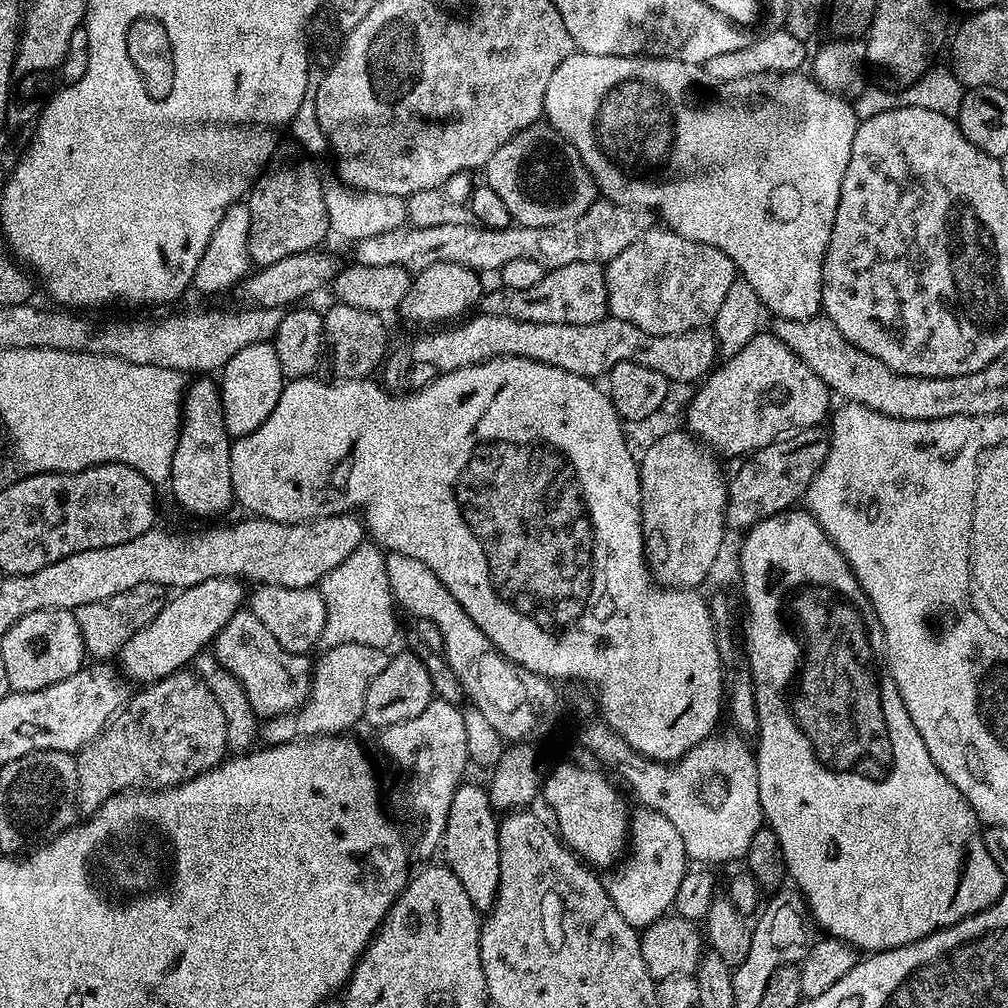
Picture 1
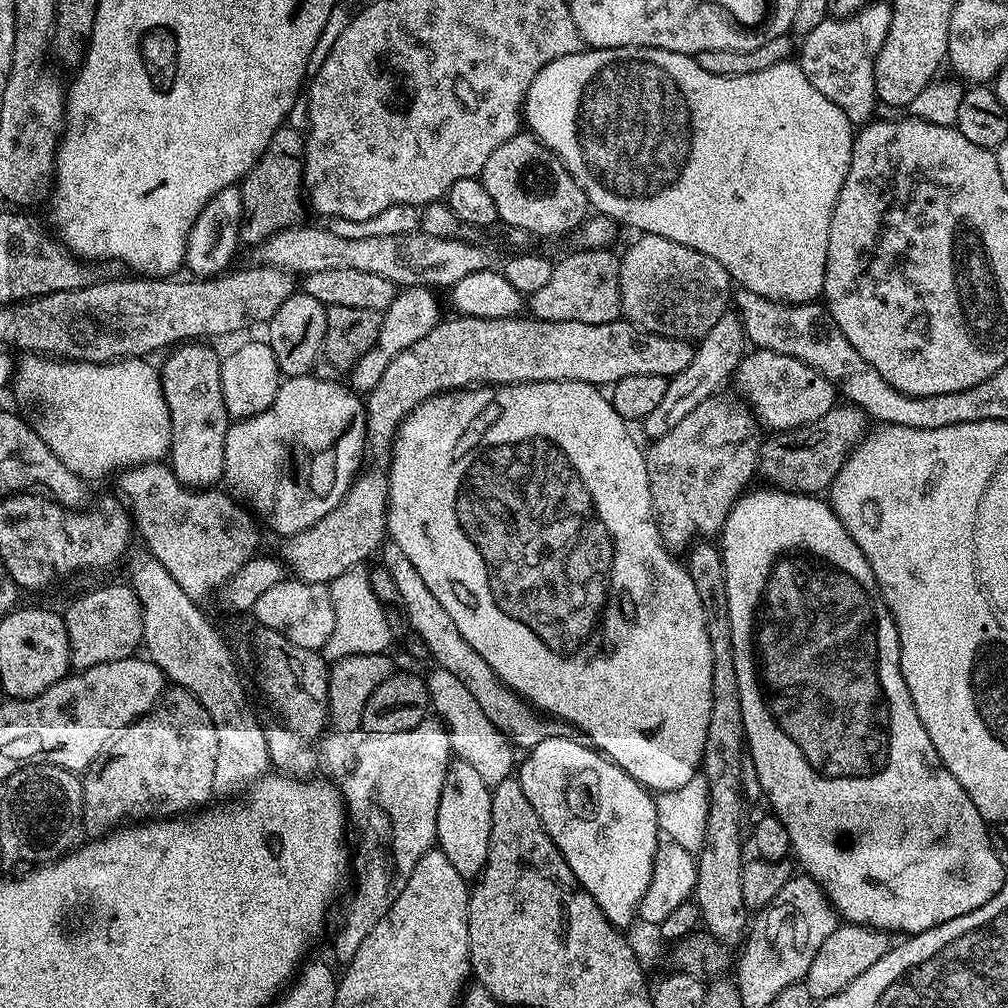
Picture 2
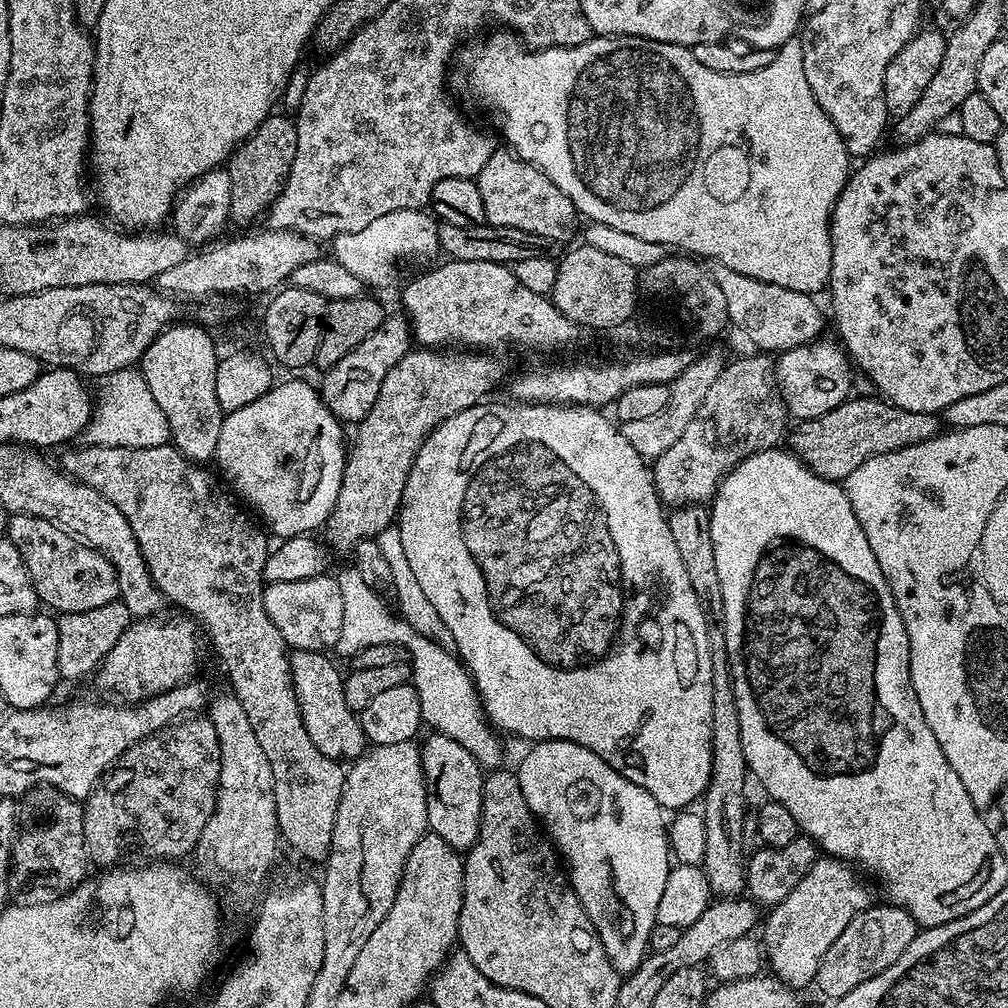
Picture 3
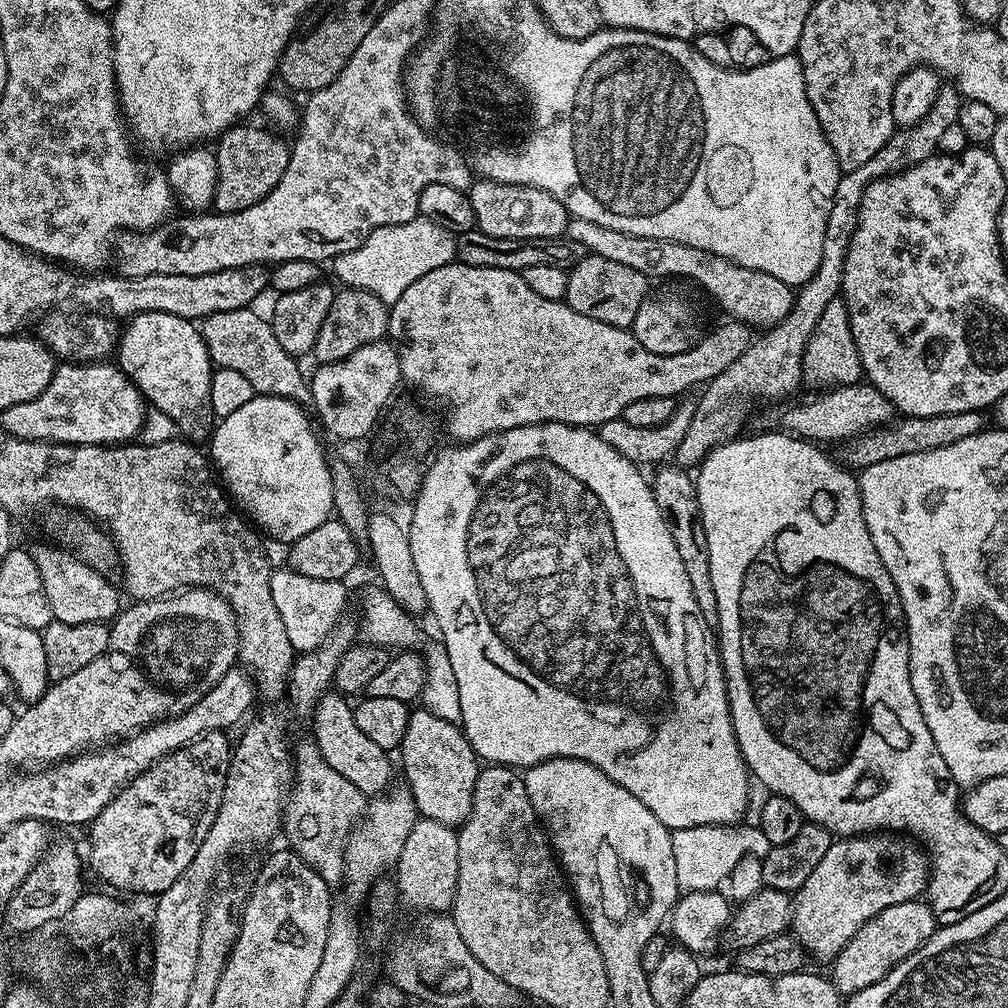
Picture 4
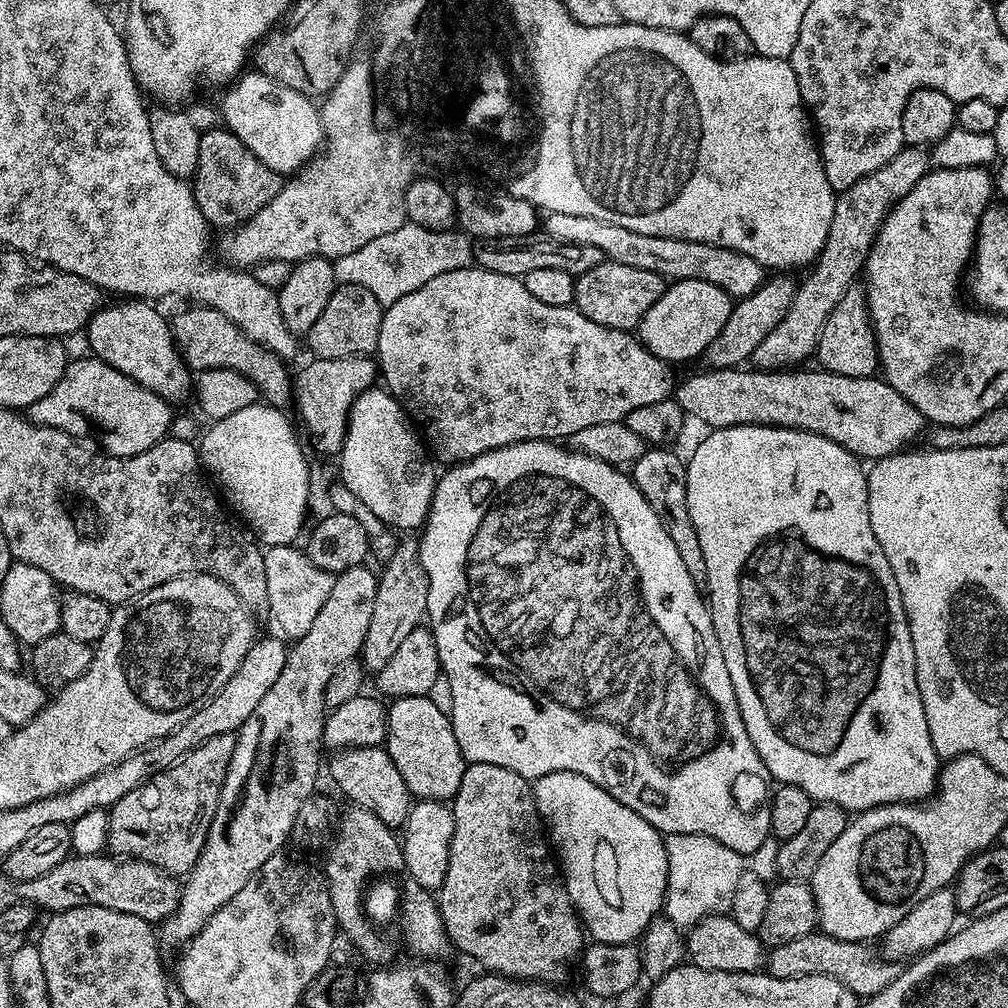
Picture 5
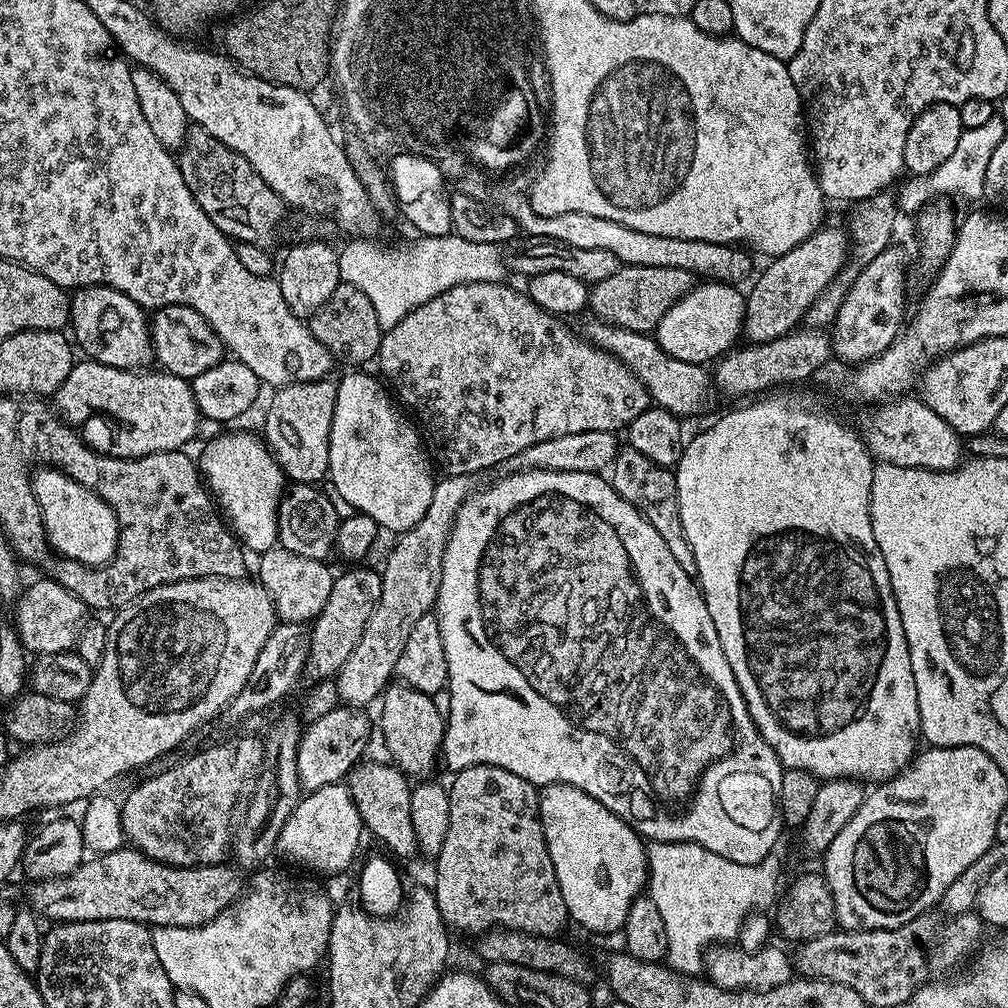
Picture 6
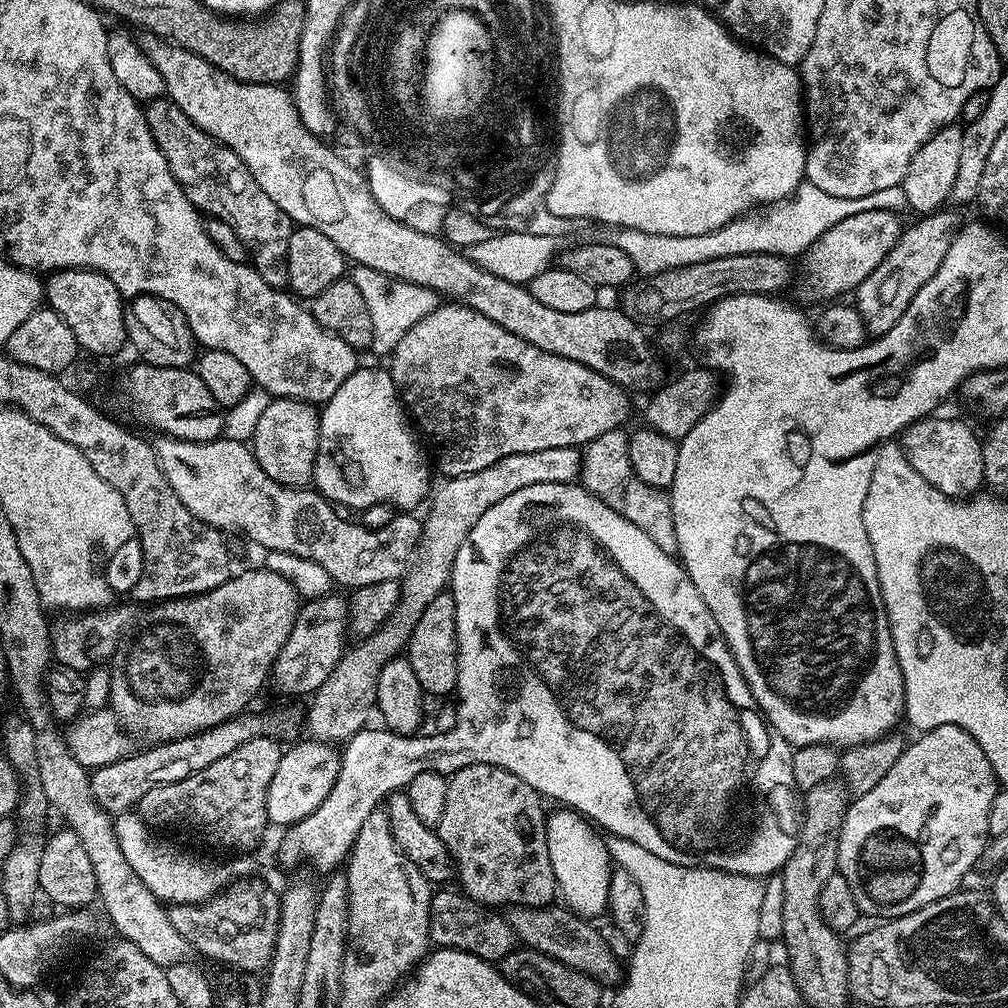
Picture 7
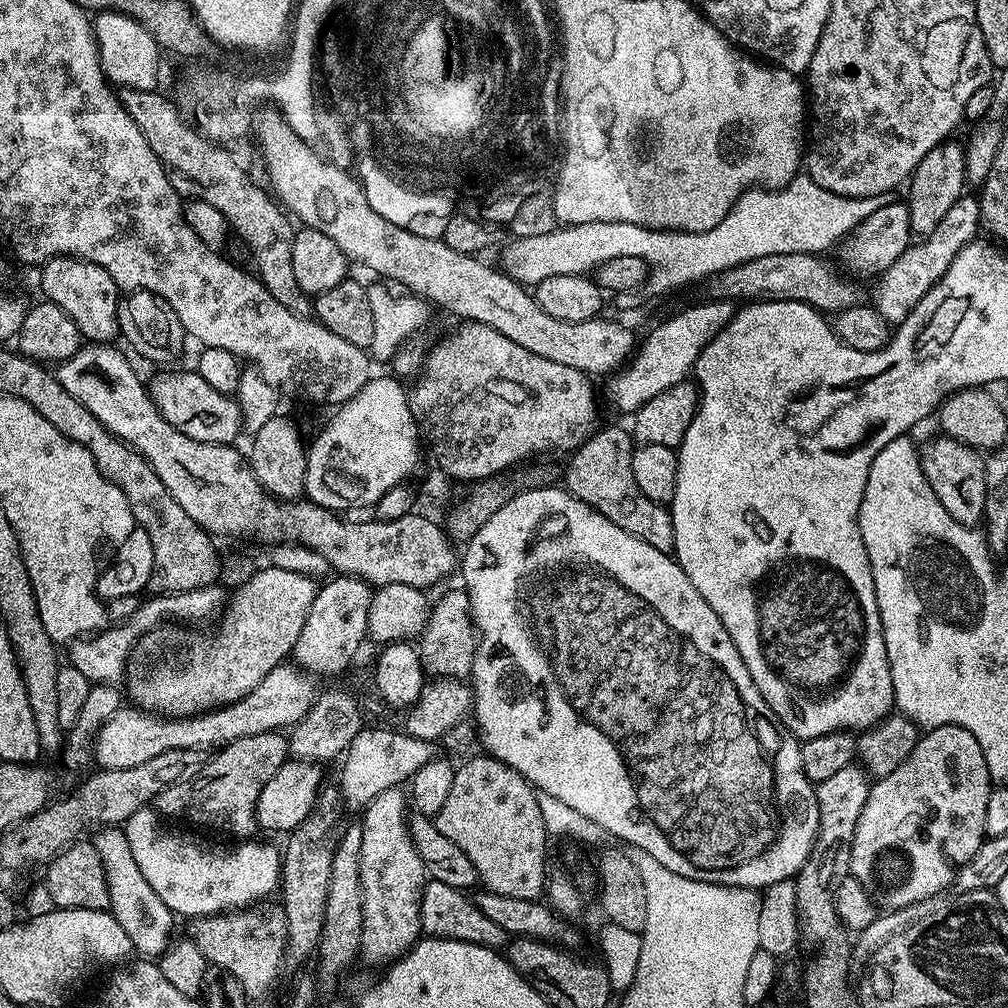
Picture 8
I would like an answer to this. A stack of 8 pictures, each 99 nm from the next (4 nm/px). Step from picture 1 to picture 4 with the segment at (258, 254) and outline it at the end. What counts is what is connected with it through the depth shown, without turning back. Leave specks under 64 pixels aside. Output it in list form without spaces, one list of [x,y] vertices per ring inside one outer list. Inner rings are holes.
[[[252,122],[229,126],[215,141],[214,151],[218,162],[218,182],[212,199],[215,211],[237,212],[246,210],[246,206],[254,206],[254,202],[262,202],[262,198],[266,198],[266,194],[278,186],[282,174],[286,174],[289,141],[279,140],[276,137],[279,135],[267,127],[255,128],[248,123]]]

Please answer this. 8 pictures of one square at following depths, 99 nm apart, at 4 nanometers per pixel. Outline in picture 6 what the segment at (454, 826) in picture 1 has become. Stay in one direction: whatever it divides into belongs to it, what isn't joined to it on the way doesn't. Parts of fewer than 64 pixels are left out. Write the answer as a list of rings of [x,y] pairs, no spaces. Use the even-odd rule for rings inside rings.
[[[393,682],[384,689],[378,707],[380,707],[378,732],[384,735],[384,744],[392,755],[389,756],[391,763],[409,778],[431,777],[436,764],[438,768],[444,747],[445,713],[438,706],[434,706],[432,697],[399,682]]]

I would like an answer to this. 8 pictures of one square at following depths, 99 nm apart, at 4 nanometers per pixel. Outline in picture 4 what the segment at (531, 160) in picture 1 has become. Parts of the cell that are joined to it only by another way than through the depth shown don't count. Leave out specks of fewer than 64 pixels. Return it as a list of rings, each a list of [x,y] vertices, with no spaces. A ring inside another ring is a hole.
[[[477,179],[467,189],[468,201],[476,219],[475,227],[490,234],[490,238],[518,238],[519,240],[555,240],[568,230],[567,210],[549,192],[528,184],[499,184],[493,180]]]

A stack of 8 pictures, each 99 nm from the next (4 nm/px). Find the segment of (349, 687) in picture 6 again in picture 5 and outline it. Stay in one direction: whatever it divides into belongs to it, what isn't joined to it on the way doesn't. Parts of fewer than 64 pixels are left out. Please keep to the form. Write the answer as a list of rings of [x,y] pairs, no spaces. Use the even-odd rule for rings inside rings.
[[[415,539],[397,543],[396,554],[387,561],[384,573],[379,573],[378,594],[374,602],[374,614],[370,617],[370,630],[362,649],[362,664],[369,673],[375,674],[390,662],[394,650],[398,650],[410,630],[421,627],[428,610],[428,579],[420,561],[420,549]]]

